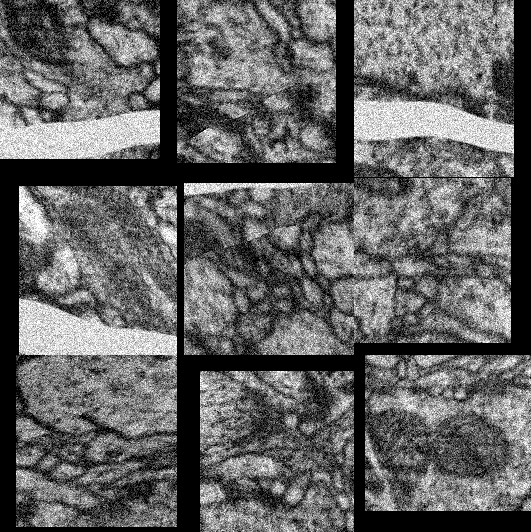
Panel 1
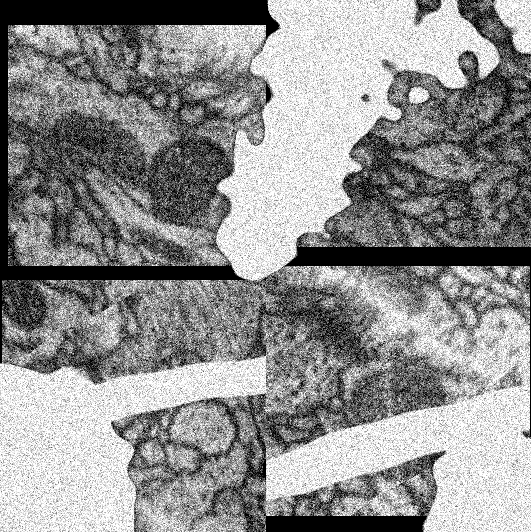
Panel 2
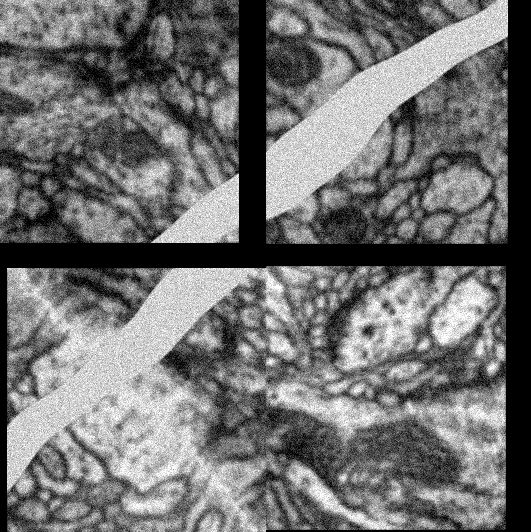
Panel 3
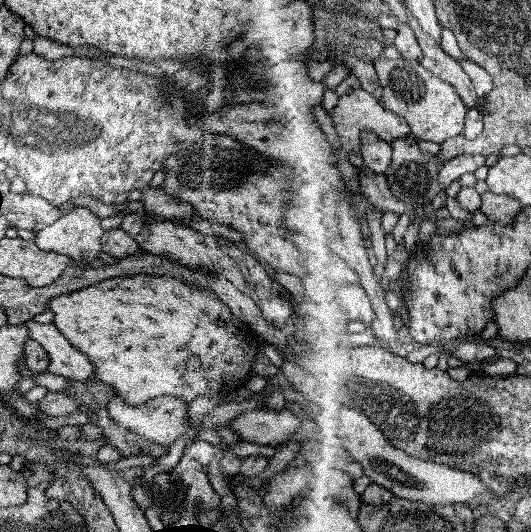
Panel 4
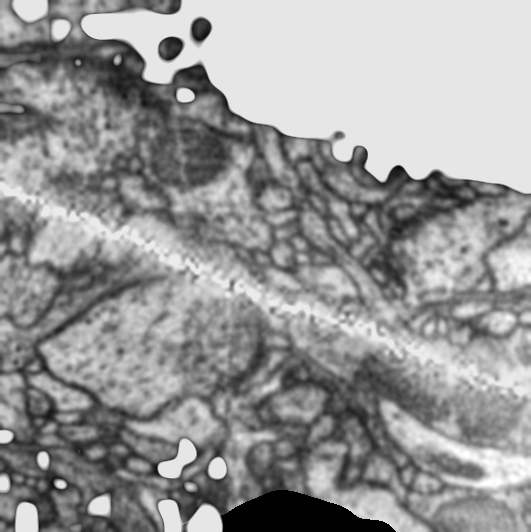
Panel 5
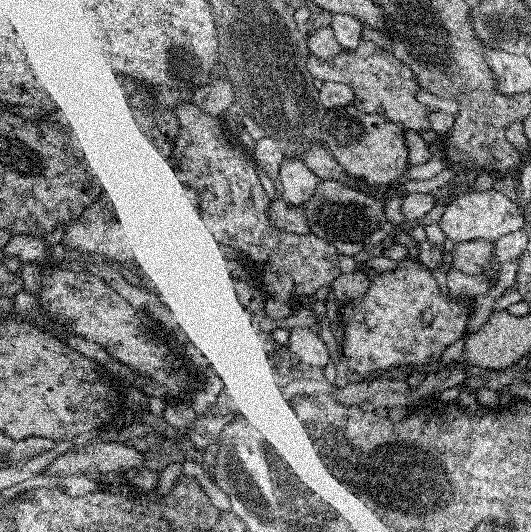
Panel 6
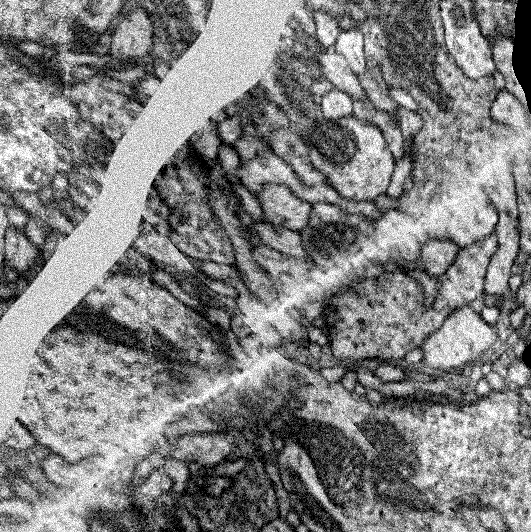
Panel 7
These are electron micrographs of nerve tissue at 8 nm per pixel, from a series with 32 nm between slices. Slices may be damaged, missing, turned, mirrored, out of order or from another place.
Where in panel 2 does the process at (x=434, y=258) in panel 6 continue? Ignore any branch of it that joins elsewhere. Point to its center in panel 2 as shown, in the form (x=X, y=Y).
(x=152, y=453)

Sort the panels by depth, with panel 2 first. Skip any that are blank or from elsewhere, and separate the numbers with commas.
2, 5, 4, 3, 7, 1, 6

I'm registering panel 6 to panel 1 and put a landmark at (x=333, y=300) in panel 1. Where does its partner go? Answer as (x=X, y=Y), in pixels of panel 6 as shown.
(x=452, y=259)

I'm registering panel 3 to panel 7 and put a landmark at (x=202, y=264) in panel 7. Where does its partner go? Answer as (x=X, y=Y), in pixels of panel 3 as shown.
(x=250, y=283)

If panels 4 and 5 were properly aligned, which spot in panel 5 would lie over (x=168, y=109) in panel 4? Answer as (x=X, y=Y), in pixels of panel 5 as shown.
(x=127, y=95)

